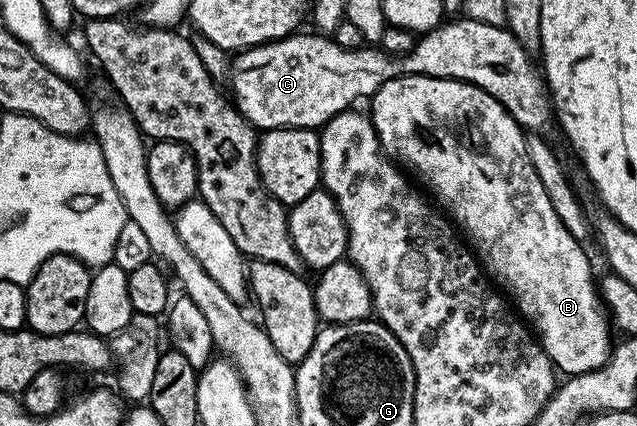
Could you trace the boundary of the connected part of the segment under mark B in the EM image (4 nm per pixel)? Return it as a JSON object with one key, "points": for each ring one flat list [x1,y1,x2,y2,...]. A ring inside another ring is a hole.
{"points":[[399,76,396,80,388,82,386,88,379,88,375,91,374,96,370,97,370,104,369,115,375,127,379,144,384,152,400,165,408,164,413,171,420,172,423,175,424,182,431,187,432,193,430,192,430,195,450,213,454,223,464,233,467,231,475,239,476,245,474,244,474,247,477,249,477,256,481,261,482,267,490,273,494,283,501,286,504,293,510,296,511,292,512,297,510,296,510,299,517,305,518,315,533,329,534,335,539,343,543,345,545,354,550,358,551,363,555,365,556,369,560,373,567,372,563,374,572,377,600,368,609,359,613,351,613,339,611,340,613,328,609,323,606,311,601,307,597,291,597,276,591,273,591,260,587,257,586,250,583,249,584,245,580,241,575,240,573,234,569,234,569,230,565,230,561,218,557,218,557,210,553,210,553,202,549,202,549,194,545,194,545,186,541,186,541,178,537,178,537,170,533,170,533,162,529,162,527,136,524,129,520,128,519,123,504,110,501,102,494,100,485,90,481,90,472,84,467,84,463,80,442,80,432,76]]}

